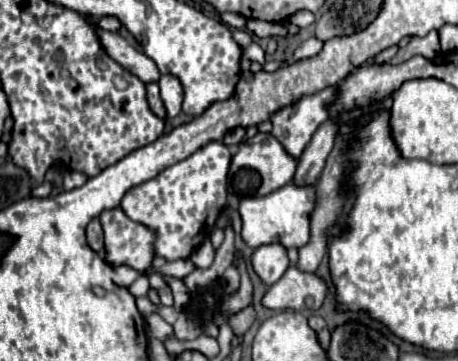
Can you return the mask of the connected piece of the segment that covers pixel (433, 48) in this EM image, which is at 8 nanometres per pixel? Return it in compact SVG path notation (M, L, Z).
M429 32L423 38L411 38L411 42L405 48L399 48L399 52L395 54L395 58L389 64L405 62L405 60L409 60L411 56L417 56L417 54L421 54L425 58L435 58L439 52L441 52L439 36L437 36L437 32Z

